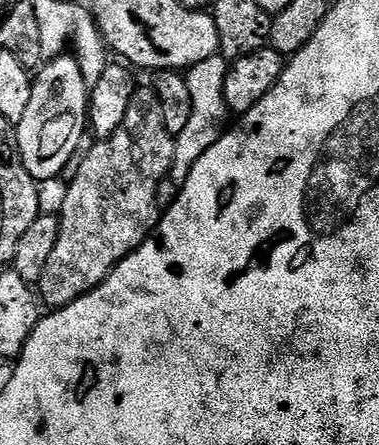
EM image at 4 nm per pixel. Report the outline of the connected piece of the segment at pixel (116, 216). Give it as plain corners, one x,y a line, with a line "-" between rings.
136,89
121,128
117,128
113,136
94,144
96,146
83,159
78,159
79,167
77,162
74,167
75,175
67,182
65,204
57,215
57,245
53,248
53,256
49,256
49,264
45,264
45,272
41,272
37,283
38,297
47,308
67,306
100,286
113,272
113,268
117,268
121,260
125,260
138,246
142,246
143,241
150,238
159,225
161,207
157,204
157,186
171,173
176,139
165,128
165,120
161,120
161,104
154,89

